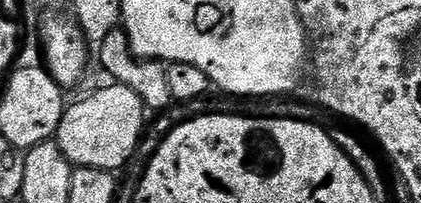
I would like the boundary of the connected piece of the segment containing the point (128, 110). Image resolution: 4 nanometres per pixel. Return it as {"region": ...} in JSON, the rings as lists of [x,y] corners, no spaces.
{"region":[[[119,82],[67,105],[62,114],[56,141],[69,161],[79,166],[100,167],[118,171],[129,160],[144,128],[146,109],[143,100],[130,88]]]}

